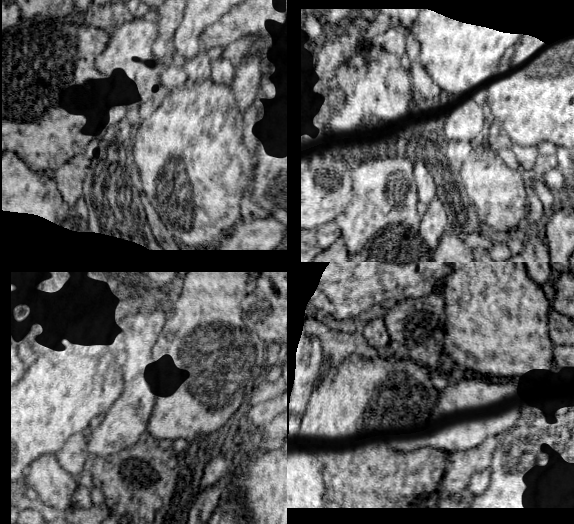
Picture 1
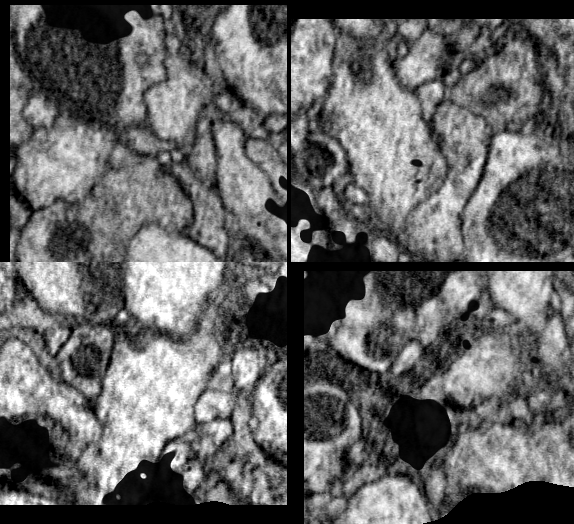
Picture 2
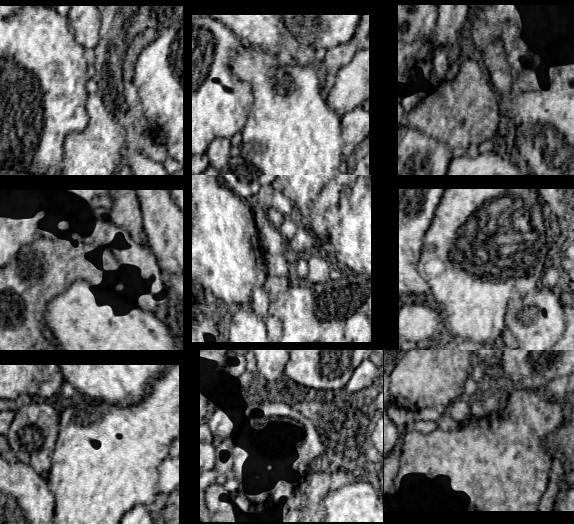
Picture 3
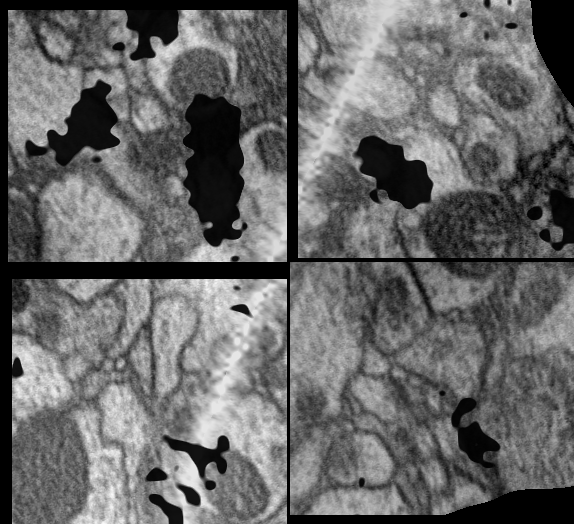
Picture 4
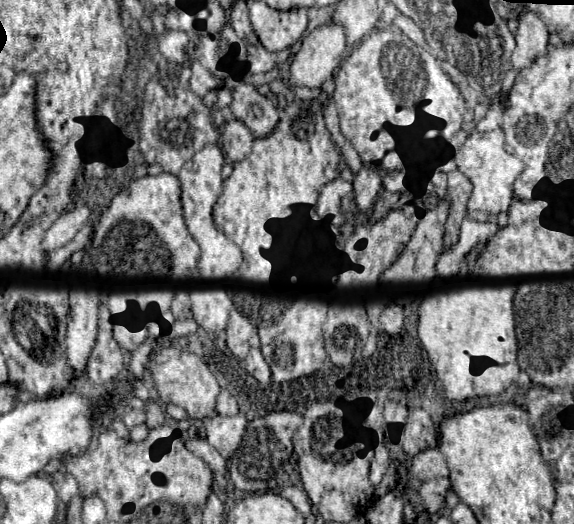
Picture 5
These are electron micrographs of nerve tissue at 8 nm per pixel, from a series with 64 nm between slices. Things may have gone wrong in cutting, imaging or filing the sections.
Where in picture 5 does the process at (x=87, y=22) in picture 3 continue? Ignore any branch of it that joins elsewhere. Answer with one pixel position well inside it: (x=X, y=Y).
(x=533, y=38)

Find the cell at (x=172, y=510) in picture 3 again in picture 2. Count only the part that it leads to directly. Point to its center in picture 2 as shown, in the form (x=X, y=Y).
(x=232, y=471)

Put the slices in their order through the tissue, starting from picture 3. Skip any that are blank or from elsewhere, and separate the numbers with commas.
3, 4, 2, 1, 5

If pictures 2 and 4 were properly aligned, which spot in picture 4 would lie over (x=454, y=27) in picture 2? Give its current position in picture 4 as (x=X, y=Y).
(x=409, y=419)

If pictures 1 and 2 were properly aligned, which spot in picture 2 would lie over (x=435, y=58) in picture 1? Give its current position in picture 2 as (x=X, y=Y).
(x=364, y=501)

